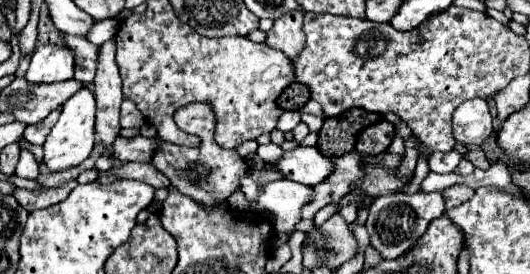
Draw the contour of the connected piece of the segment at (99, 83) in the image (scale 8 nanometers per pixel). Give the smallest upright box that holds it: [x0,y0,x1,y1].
[93,40,123,152]

